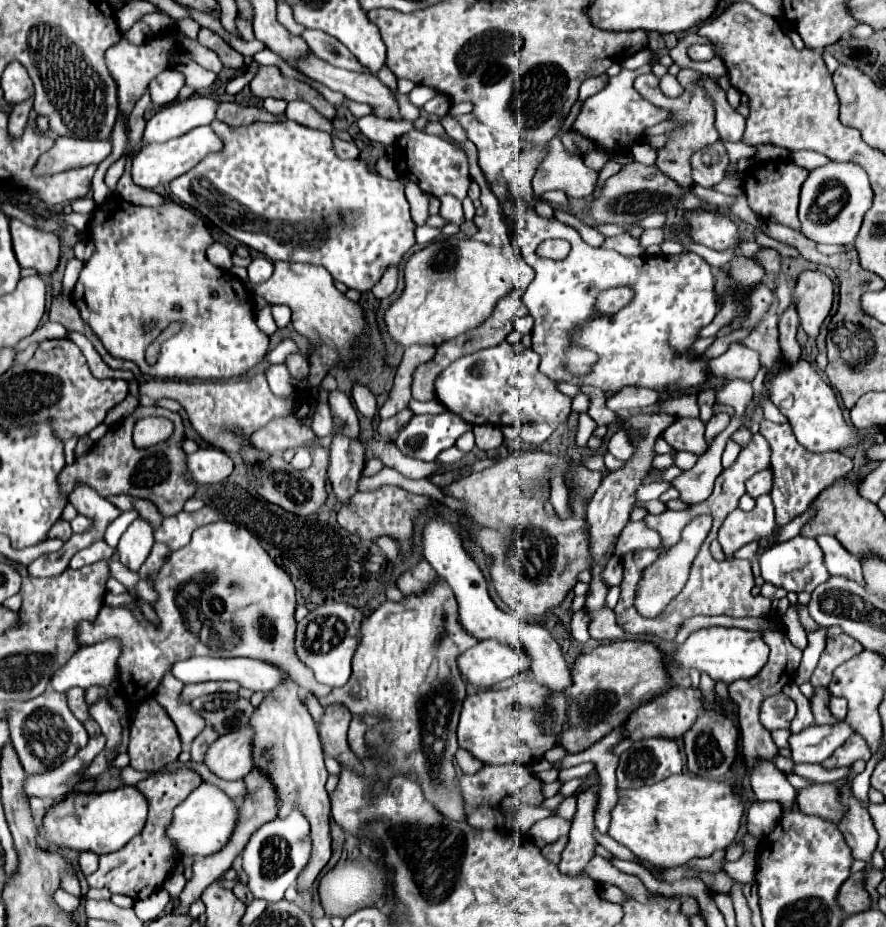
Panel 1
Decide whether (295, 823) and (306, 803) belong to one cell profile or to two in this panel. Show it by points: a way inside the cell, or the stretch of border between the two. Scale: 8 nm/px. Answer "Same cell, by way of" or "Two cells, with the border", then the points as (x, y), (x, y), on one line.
Two cells, with the border (277, 819), (287, 818), (287, 815), (290, 815), (293, 809), (302, 813), (310, 823), (308, 839), (311, 846)

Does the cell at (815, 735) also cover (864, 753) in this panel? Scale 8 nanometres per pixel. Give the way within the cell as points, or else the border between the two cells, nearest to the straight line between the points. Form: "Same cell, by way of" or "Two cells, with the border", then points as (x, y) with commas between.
Two cells, with the border (822, 765), (822, 762), (825, 762), (834, 753), (834, 750), (842, 746), (853, 733)

